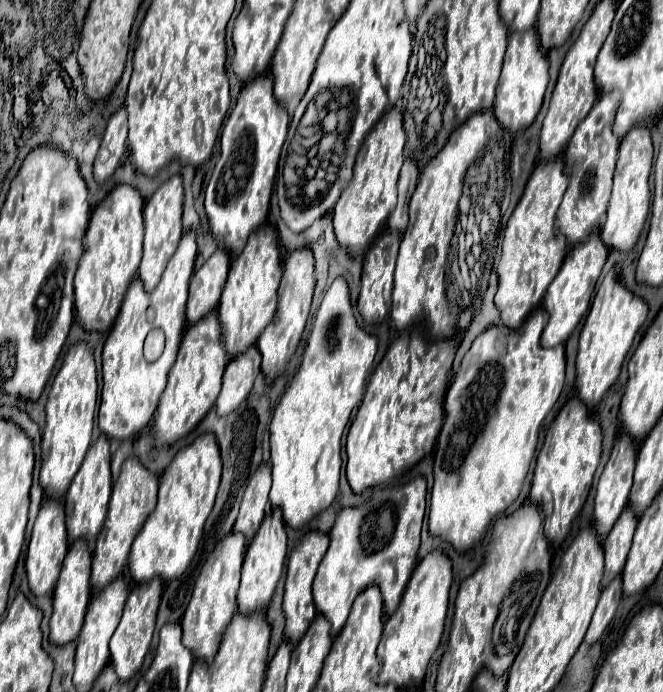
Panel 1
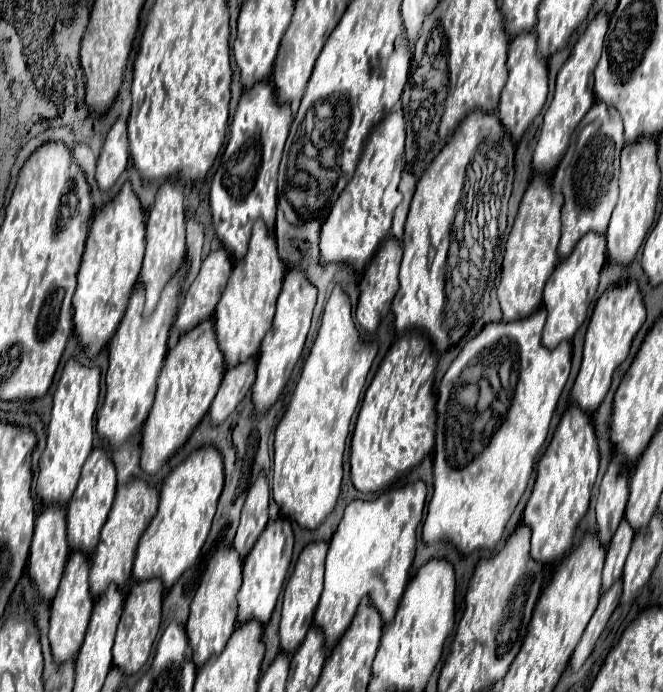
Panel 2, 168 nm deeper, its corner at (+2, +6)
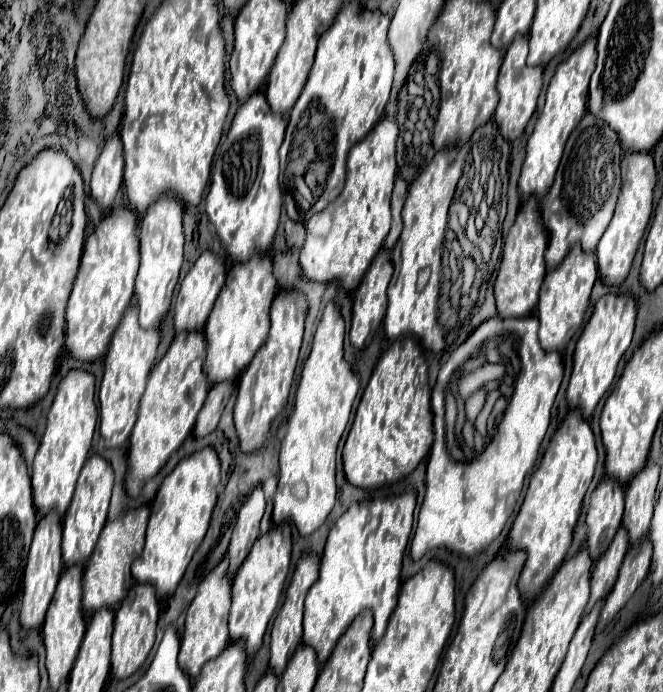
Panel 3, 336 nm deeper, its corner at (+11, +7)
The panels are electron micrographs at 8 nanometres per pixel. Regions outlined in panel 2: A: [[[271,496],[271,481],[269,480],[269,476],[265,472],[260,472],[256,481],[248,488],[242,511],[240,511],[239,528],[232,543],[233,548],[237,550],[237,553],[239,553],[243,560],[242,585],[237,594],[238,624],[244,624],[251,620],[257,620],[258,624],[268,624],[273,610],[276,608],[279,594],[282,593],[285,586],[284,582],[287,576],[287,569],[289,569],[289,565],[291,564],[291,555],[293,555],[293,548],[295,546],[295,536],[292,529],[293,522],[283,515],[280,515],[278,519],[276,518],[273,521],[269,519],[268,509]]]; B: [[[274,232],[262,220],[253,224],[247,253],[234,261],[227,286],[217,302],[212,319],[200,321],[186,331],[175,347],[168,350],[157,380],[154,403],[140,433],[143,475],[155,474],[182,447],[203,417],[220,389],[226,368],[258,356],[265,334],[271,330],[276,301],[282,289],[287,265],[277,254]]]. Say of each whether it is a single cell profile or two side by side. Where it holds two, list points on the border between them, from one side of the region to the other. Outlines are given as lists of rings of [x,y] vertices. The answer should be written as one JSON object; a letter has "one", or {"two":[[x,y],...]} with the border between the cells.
{"A":{"two":[[269,519],[267,525],[243,560]]},"B":{"two":[[213,319],[216,341],[223,355],[226,367]]}}

